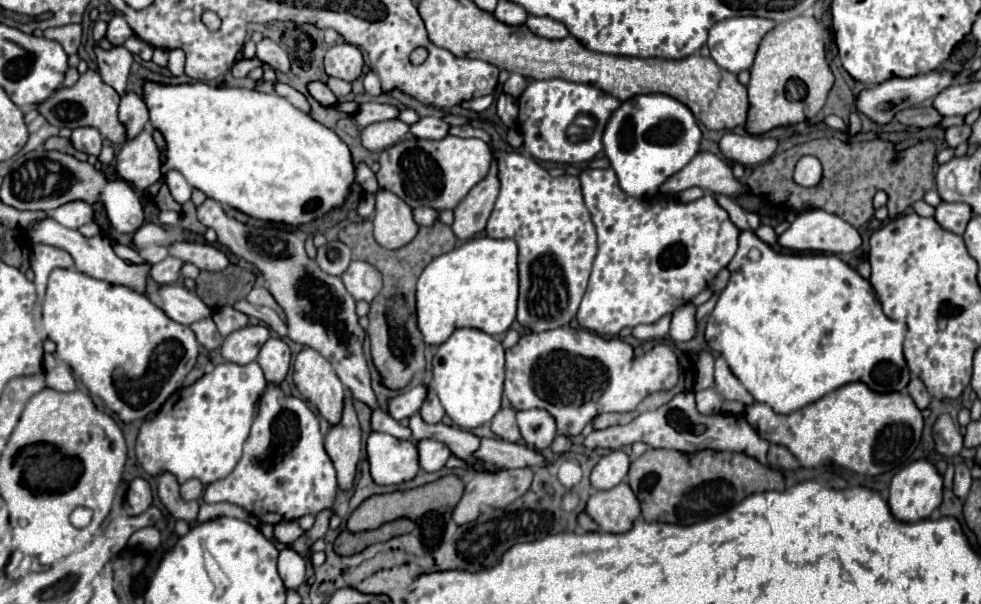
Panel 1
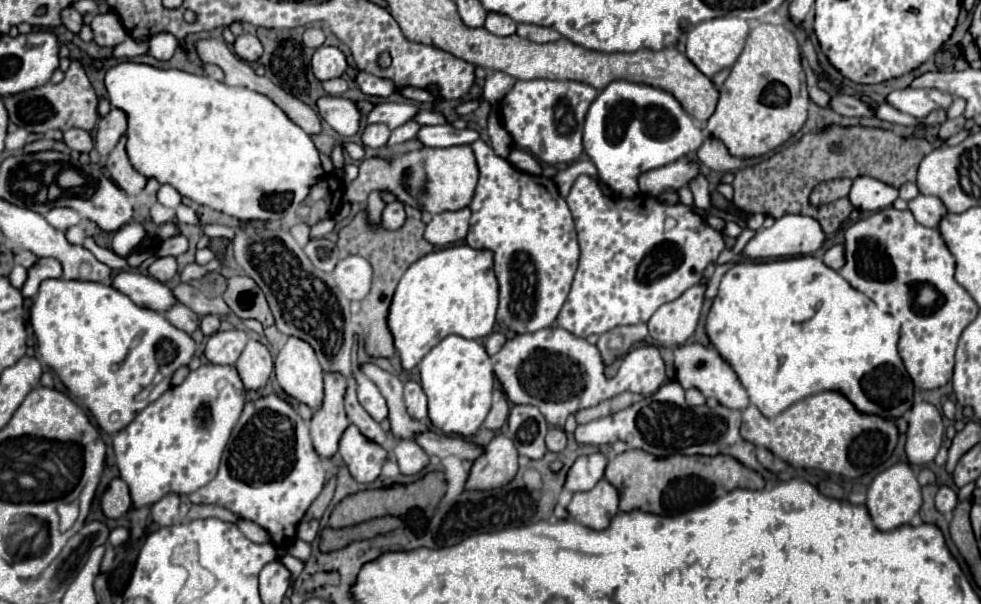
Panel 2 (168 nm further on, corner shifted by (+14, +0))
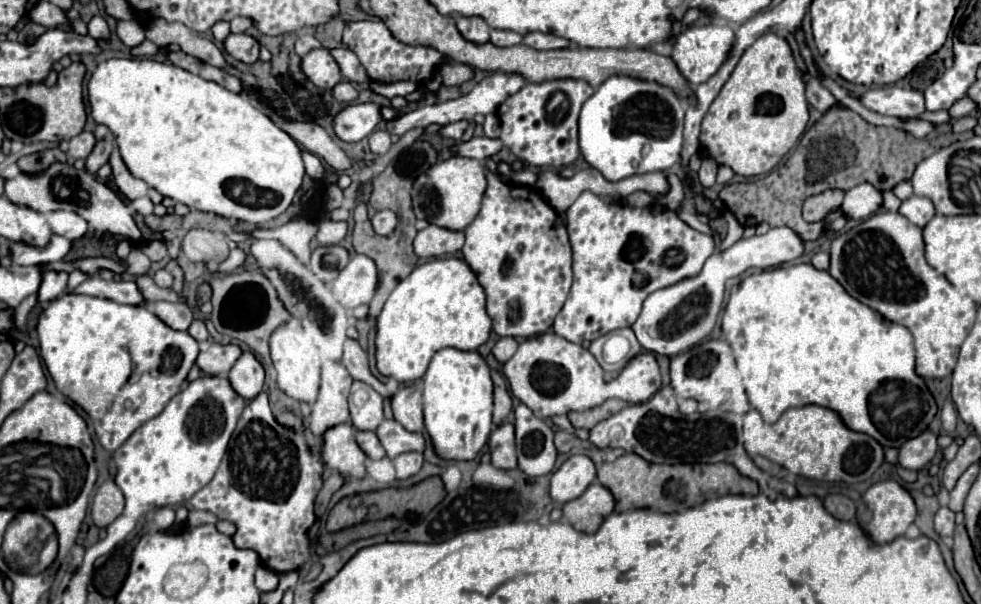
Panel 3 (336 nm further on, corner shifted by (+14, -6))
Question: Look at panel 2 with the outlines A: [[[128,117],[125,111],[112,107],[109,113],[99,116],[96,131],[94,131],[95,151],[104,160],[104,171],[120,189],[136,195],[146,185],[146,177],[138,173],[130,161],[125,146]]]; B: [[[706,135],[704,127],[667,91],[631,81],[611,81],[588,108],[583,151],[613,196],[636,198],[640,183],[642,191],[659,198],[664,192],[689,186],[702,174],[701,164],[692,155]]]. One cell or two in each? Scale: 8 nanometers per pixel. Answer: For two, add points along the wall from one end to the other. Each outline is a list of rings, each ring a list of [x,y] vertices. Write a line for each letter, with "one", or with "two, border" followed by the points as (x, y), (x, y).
A: two, border (124, 136), (117, 141), (103, 159)
B: two, border (691, 157), (684, 155), (672, 162), (652, 168), (644, 172), (637, 179), (638, 182)

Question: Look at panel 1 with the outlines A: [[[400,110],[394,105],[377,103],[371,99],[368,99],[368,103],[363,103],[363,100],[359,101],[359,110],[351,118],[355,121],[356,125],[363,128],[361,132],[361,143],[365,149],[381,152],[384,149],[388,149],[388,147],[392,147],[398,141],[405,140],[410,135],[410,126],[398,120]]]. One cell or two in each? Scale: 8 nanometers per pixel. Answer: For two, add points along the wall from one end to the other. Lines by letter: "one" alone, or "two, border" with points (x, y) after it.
A: two, border (397, 118), (372, 122), (362, 127)

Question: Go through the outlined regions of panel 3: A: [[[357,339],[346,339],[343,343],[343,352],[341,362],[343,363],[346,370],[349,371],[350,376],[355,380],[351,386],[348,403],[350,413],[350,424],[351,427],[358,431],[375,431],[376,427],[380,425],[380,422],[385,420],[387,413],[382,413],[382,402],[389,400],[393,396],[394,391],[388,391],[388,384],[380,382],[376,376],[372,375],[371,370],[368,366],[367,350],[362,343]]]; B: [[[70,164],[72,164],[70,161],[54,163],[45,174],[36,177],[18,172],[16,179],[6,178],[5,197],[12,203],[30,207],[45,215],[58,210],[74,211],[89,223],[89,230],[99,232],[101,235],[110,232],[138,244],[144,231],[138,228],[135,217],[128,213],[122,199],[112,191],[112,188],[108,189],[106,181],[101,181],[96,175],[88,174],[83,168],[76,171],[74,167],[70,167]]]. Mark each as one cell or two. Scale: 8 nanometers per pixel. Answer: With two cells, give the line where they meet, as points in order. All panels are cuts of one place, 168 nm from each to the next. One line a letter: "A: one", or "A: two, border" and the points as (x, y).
A: two, border (355, 380), (362, 380), (372, 386), (384, 400)
B: one

